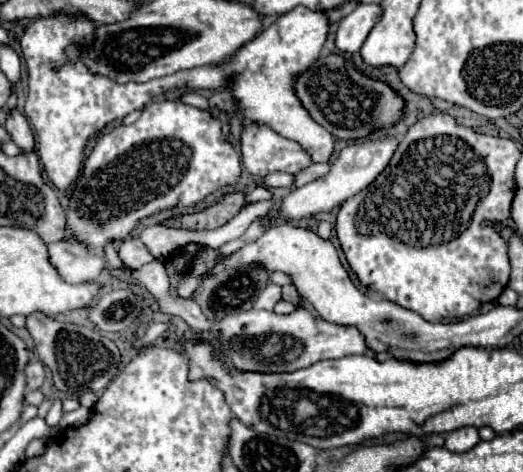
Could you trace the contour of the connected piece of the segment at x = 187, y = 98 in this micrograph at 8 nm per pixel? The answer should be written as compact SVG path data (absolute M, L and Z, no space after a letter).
M184 92L184 94L180 94L180 100L184 104L192 104L192 106L200 106L202 110L208 110L208 100L198 92Z

